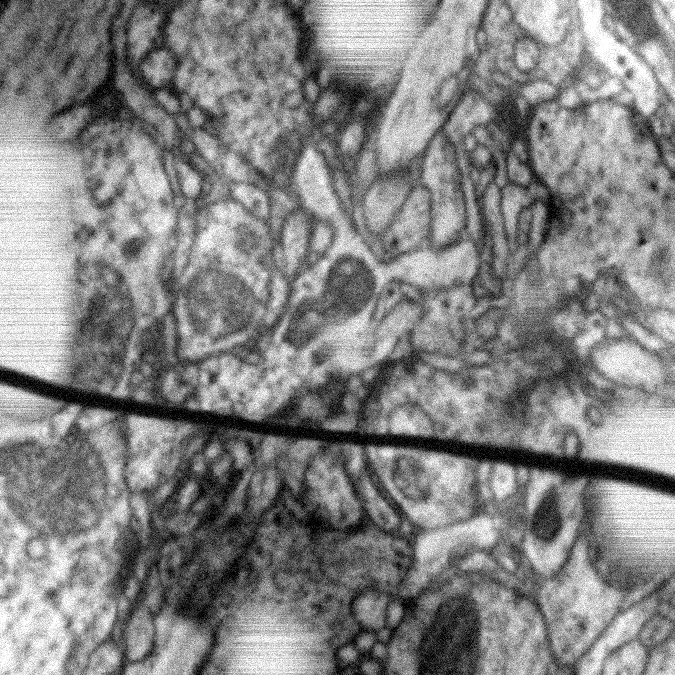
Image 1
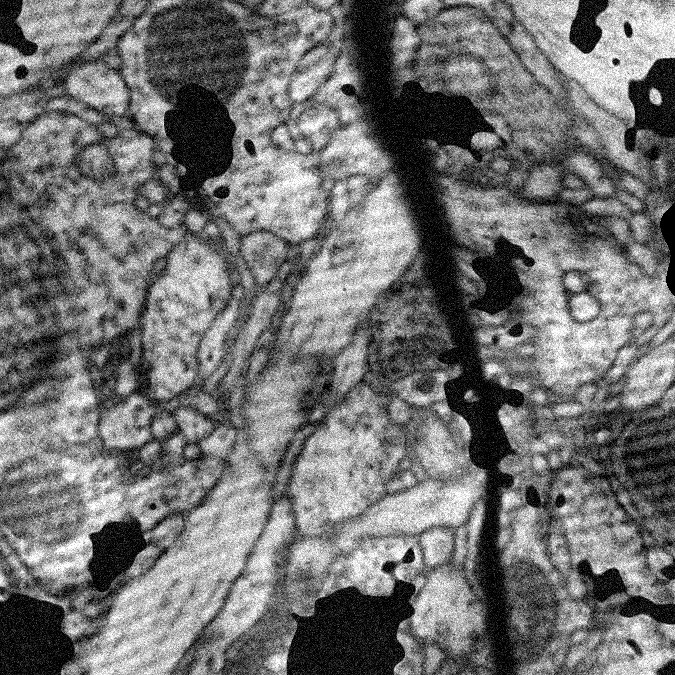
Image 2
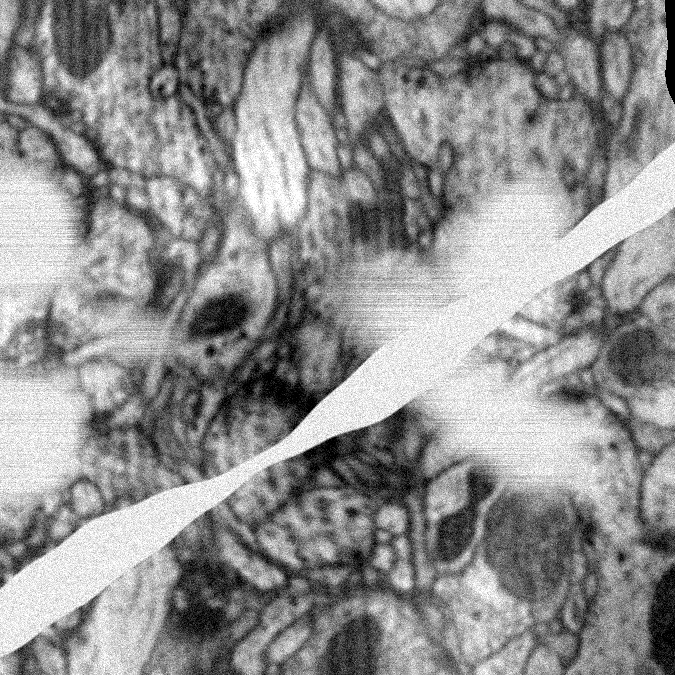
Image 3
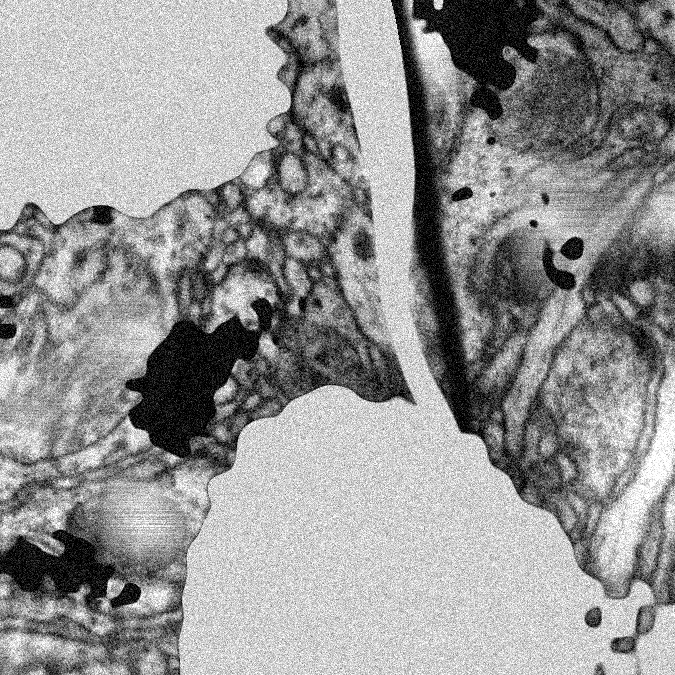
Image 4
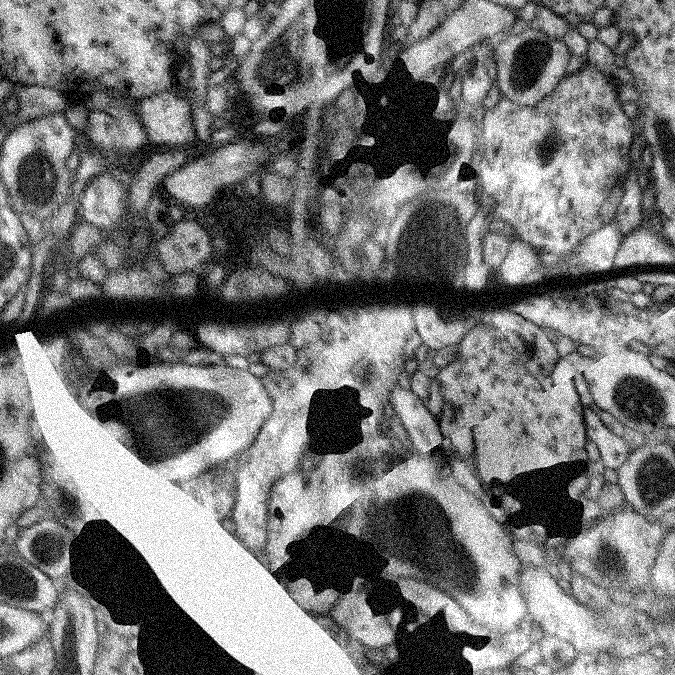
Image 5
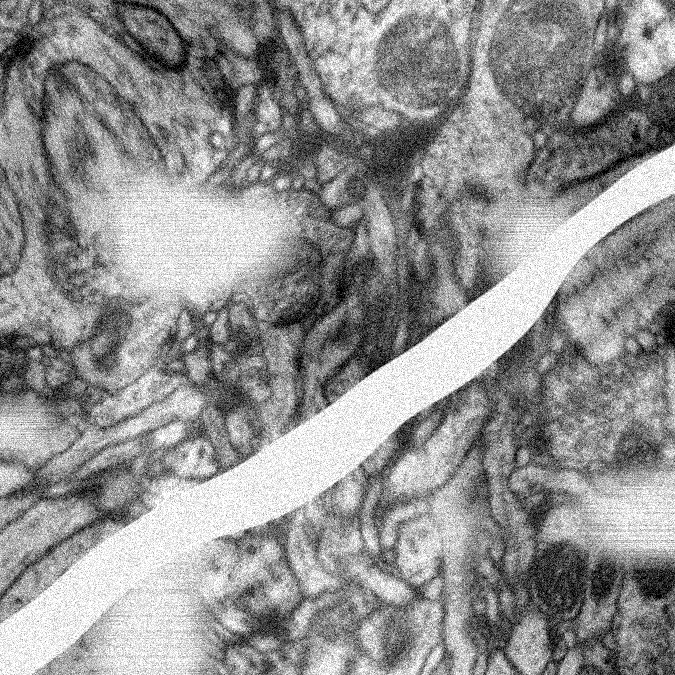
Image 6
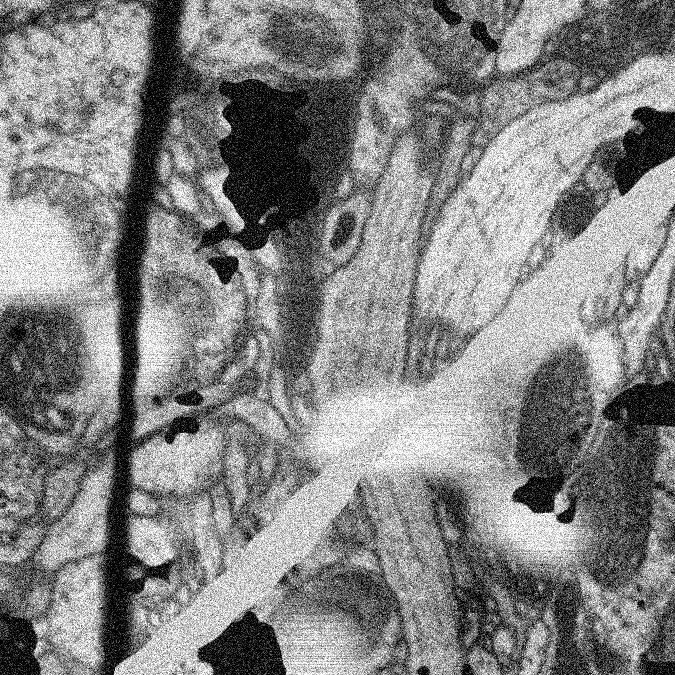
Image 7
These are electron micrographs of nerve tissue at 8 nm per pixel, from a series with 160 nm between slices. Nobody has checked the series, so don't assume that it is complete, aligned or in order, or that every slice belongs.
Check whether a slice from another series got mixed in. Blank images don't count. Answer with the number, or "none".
5

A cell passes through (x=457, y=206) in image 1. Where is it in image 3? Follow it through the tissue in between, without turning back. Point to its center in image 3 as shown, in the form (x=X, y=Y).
(x=316, y=129)

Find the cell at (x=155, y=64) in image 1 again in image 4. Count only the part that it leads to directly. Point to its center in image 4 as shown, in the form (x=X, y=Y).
(x=75, y=405)

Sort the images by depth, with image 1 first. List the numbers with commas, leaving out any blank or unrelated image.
1, 3, 2, 4, 6, 7

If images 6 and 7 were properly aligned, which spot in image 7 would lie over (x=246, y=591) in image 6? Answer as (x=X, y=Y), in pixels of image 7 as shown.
(x=156, y=544)

